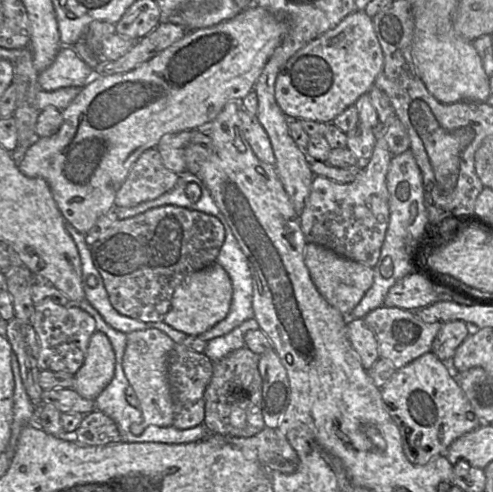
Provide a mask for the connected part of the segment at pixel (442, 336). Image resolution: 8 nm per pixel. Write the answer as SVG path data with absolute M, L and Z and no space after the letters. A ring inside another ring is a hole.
M464 321L444 322L433 341L431 351L447 364L452 361L457 348L468 335L469 329Z

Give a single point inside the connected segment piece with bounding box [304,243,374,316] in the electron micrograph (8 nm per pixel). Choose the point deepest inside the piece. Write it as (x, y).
(342, 282)

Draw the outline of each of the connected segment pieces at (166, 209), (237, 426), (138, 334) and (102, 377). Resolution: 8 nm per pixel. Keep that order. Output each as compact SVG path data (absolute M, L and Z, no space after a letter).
M165 205L118 219L90 247L112 306L142 322L164 321L176 287L184 278L216 262L225 240L221 222L212 215Z
M246 346L213 363L213 374L204 394L203 425L209 434L249 438L265 427L262 415L262 378L258 370L260 355Z
M156 328L133 331L126 334L126 337L123 371L130 387L137 395L144 420L148 424L160 427L172 426L174 410L167 374L167 358L174 347L174 341Z
M96 330L90 338L82 367L74 374L74 387L80 396L95 401L110 384L115 371L115 352L109 338Z

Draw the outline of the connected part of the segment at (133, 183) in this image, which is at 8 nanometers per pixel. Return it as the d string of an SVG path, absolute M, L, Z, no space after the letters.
M156 148L145 150L132 166L126 180L116 194L116 207L134 207L159 198L172 190L178 174L168 170Z

